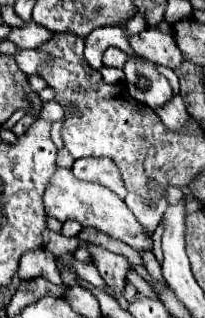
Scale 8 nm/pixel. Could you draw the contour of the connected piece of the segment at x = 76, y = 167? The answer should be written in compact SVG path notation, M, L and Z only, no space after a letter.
M87 157L87 159L77 159L71 167L73 175L81 181L93 181L99 183L107 189L111 189L113 193L117 193L121 199L125 199L127 189L123 185L121 173L115 167L115 163L111 163L109 159L99 159L99 157Z

